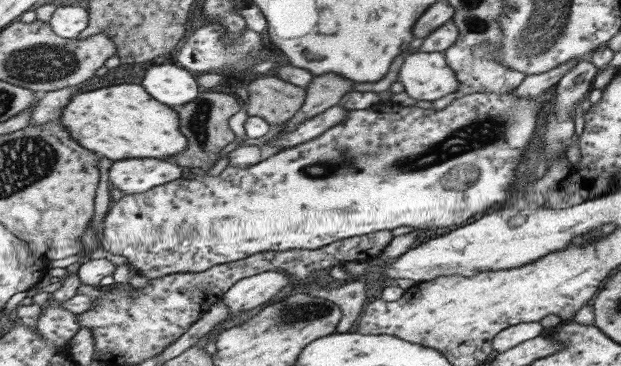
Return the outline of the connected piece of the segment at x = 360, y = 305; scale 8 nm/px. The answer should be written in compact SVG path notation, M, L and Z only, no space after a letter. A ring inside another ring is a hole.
M363 276L350 279L347 283L339 288L314 290L310 294L316 297L329 299L339 305L343 311L343 317L338 324L338 333L348 333L354 329L354 323L359 321L361 313L368 304L368 295L364 294L364 285L366 279Z

